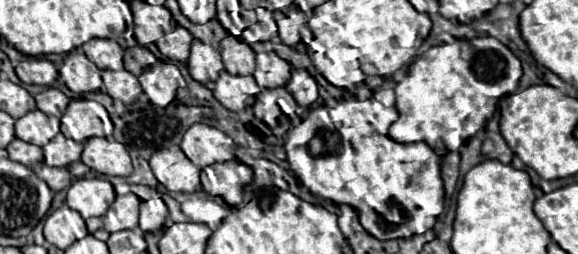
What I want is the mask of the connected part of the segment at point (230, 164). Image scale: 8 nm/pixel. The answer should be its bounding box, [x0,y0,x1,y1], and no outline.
[201,160,253,206]

